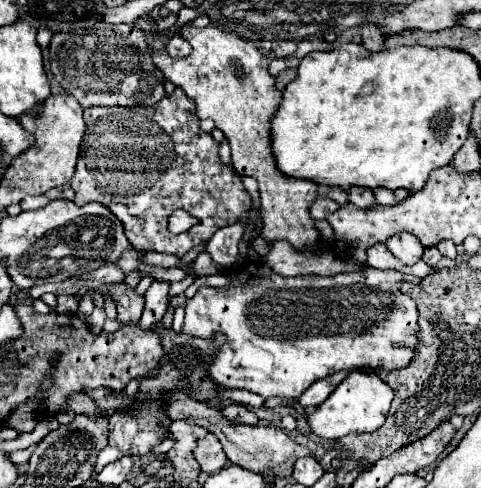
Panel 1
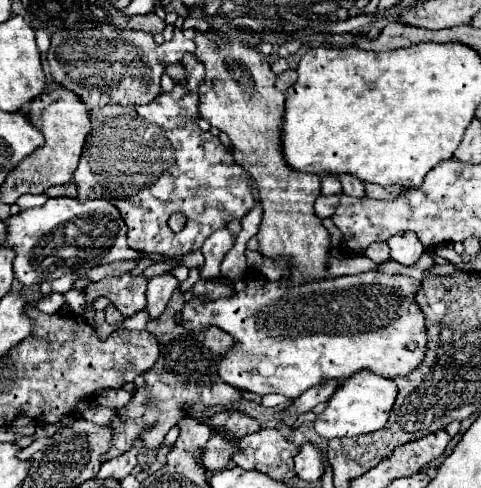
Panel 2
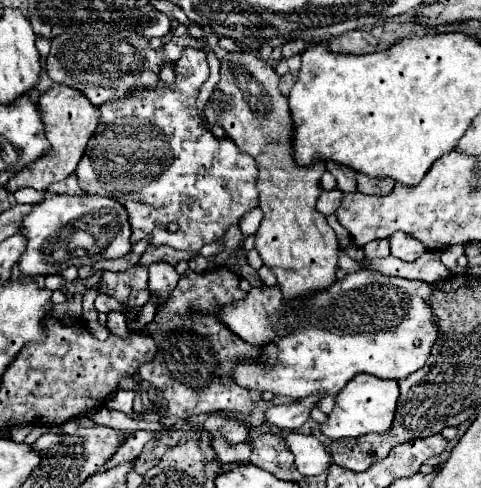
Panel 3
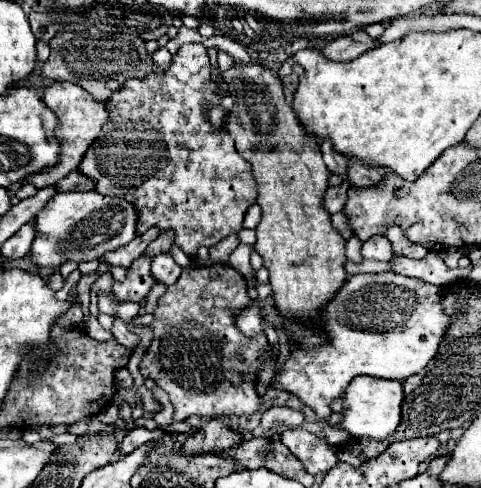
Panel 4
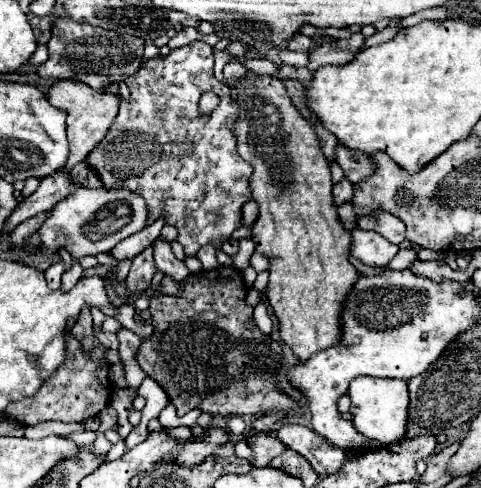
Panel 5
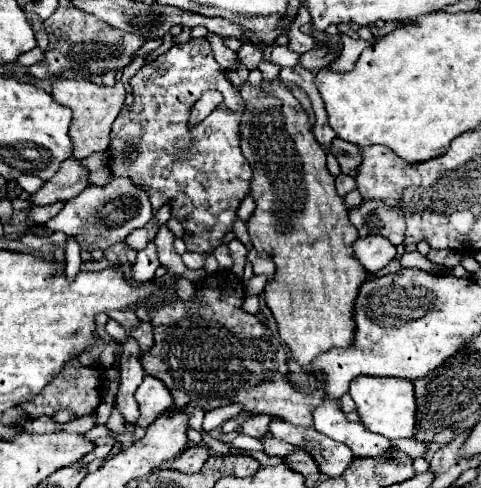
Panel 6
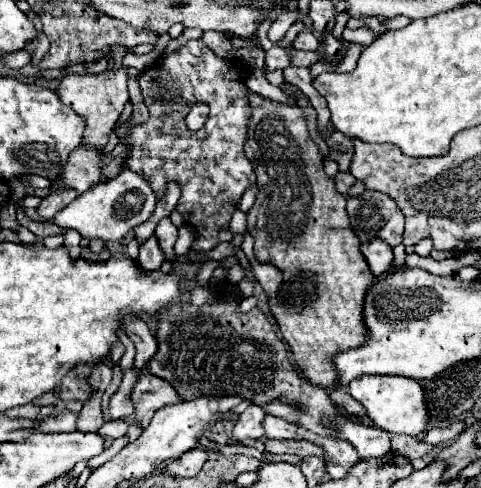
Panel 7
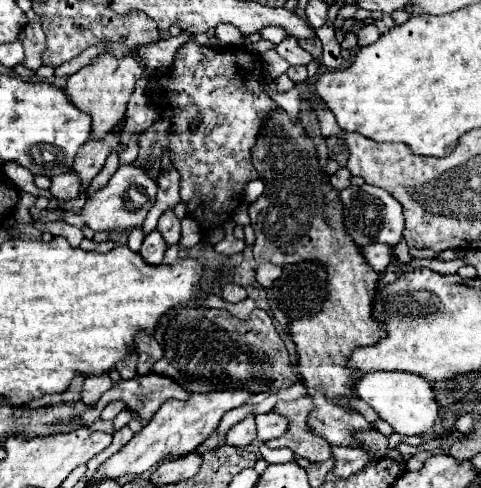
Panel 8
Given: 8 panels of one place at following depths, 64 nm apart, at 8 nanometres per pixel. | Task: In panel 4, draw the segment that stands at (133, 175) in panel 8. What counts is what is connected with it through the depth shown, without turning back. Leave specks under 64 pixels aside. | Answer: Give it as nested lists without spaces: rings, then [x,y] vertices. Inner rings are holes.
[[[60,192],[56,194],[44,212],[36,214],[36,238],[32,242],[32,262],[36,266],[44,268],[58,268],[66,260],[84,262],[84,260],[96,260],[110,252],[112,248],[128,244],[136,232],[138,222],[138,210],[132,202],[118,196],[102,196],[100,192]]]

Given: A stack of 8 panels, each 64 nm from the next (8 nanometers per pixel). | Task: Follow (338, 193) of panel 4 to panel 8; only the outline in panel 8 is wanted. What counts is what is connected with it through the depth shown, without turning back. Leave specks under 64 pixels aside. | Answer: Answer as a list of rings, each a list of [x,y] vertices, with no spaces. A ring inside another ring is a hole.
[[[340,168],[340,170],[336,170],[332,176],[330,176],[330,184],[332,184],[332,188],[336,188],[336,190],[342,190],[342,188],[348,188],[350,186],[350,172],[348,172],[348,168]]]

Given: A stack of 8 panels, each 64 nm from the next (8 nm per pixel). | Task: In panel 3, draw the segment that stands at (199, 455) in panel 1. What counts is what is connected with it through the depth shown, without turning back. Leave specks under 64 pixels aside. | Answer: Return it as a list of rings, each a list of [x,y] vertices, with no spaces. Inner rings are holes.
[[[224,438],[212,440],[212,448],[222,464],[238,464],[238,466],[250,466],[250,454],[252,454],[252,444],[242,442],[242,444],[228,444]]]

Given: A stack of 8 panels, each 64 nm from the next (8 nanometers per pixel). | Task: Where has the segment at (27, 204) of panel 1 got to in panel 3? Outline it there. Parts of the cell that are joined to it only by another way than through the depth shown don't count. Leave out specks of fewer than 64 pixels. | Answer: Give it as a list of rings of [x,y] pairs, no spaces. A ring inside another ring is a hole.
[[[22,188],[22,190],[16,190],[14,198],[16,198],[16,202],[20,202],[20,204],[42,202],[42,200],[44,200],[44,192],[36,192],[36,190],[32,190],[32,188]]]

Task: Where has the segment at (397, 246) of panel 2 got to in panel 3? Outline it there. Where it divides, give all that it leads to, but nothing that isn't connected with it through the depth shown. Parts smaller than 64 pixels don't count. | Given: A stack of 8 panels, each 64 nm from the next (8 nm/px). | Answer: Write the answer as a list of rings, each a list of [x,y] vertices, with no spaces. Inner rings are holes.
[[[396,232],[390,236],[390,250],[392,250],[392,256],[408,262],[420,258],[427,251],[418,240],[414,240],[404,232]]]

